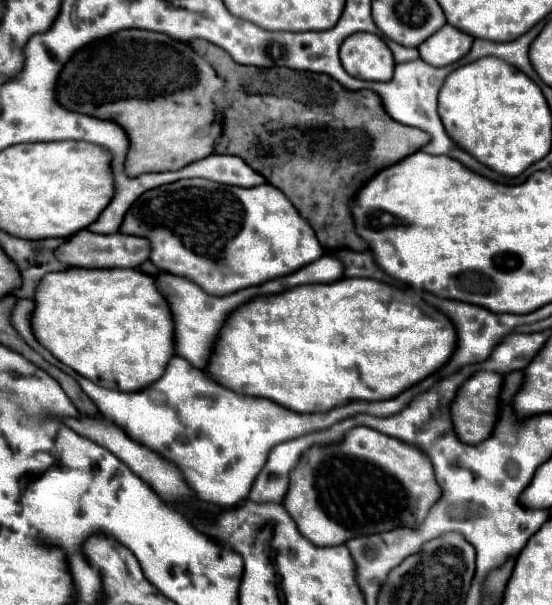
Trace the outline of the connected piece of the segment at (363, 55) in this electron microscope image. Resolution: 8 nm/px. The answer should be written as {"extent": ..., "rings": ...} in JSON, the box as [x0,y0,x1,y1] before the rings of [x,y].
{"extent":[341,33,395,81],"rings":[[[373,33],[349,35],[341,45],[341,63],[349,75],[367,81],[389,81],[395,67],[391,49]]]}

